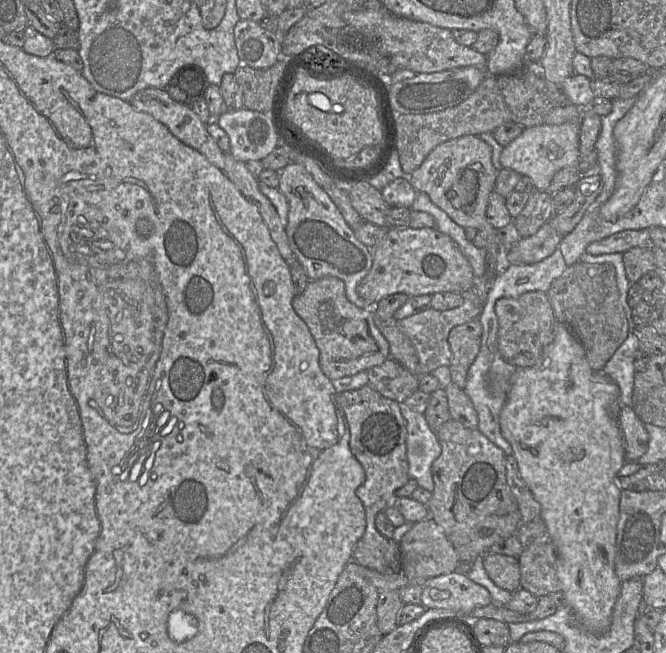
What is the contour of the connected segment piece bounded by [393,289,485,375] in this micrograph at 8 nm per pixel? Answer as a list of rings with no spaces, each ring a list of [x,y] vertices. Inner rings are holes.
[[[471,289],[461,294],[463,303],[456,308],[438,311],[430,307],[420,313],[393,321],[414,346],[419,359],[420,375],[432,373],[440,366],[450,366],[452,358],[452,352],[448,342],[450,330],[455,326],[478,319],[483,311],[485,303]]]

